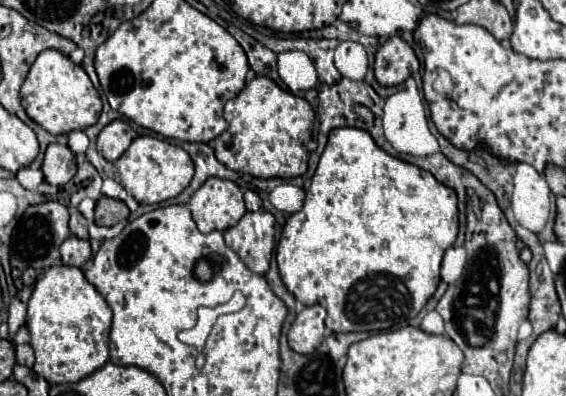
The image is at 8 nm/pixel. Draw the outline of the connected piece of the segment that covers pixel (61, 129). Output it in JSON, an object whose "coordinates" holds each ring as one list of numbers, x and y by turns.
{"coordinates":[[55,49,43,51,33,63,21,87,21,105,27,115,51,135,65,135,77,129,83,131,95,125,101,115,101,99,89,75,81,65,75,65,67,55]]}

